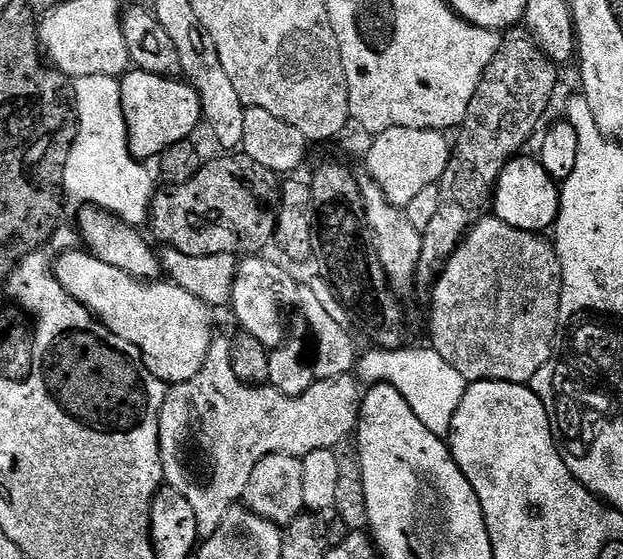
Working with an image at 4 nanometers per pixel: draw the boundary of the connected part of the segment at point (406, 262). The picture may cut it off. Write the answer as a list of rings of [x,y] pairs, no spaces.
[[[359,176],[359,189],[365,206],[365,228],[369,233],[370,247],[379,259],[381,270],[387,275],[387,283],[391,285],[392,292],[400,298],[406,298],[417,285],[423,233],[413,226],[413,222],[409,222],[404,209],[393,206],[393,202],[385,198],[385,190],[381,190],[381,186],[377,186],[377,182],[370,176]]]

